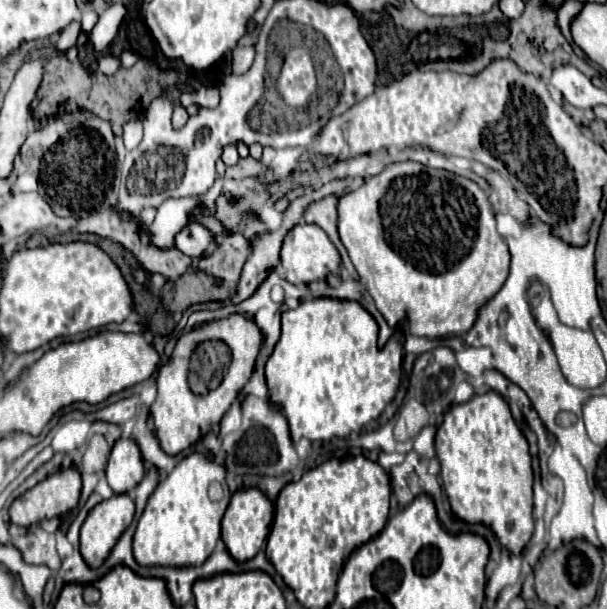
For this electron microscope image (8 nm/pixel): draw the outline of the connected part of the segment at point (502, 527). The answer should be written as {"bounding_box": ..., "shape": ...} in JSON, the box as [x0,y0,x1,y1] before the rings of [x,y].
{"bounding_box":[436,392,534,554],"shape":[[[486,392],[476,394],[468,402],[450,408],[450,412],[444,414],[444,422],[436,430],[436,456],[440,460],[442,486],[450,502],[452,516],[470,524],[486,524],[510,554],[522,554],[534,530],[532,458],[528,452],[528,442],[514,422],[504,398],[498,392]]]}

